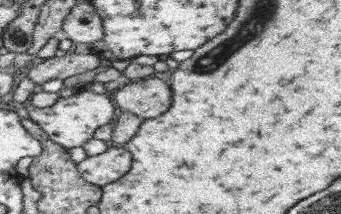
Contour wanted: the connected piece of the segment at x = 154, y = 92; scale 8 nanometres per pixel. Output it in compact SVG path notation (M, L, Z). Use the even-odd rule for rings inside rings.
M146 78L125 85L115 94L122 111L138 114L143 119L157 118L167 113L173 104L172 88L163 80Z

